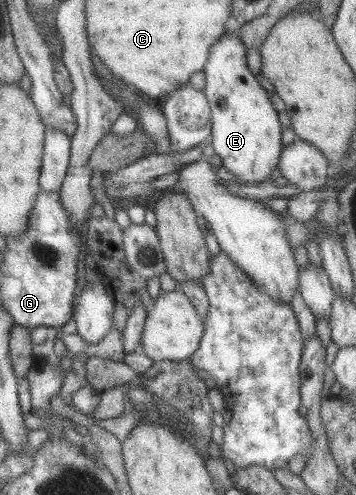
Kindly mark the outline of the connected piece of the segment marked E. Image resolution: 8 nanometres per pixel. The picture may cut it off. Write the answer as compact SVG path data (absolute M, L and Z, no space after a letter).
M227 30L209 49L207 62L203 67L203 93L209 105L211 117L210 139L215 156L221 160L221 166L233 175L235 182L245 184L264 184L267 176L278 165L279 154L282 153L281 124L277 119L277 111L269 101L269 94L259 85L256 74L247 69L245 47L239 39L239 31Z

